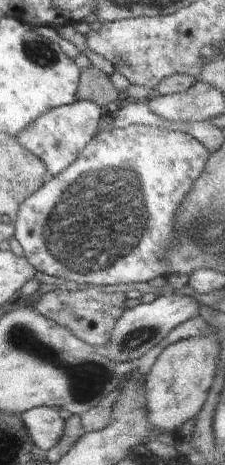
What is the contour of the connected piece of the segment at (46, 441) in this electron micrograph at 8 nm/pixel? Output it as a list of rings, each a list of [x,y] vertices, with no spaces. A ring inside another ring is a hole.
[[[40,406],[25,411],[20,417],[24,419],[24,427],[30,431],[30,439],[40,449],[54,449],[64,429],[64,420],[58,410]]]

